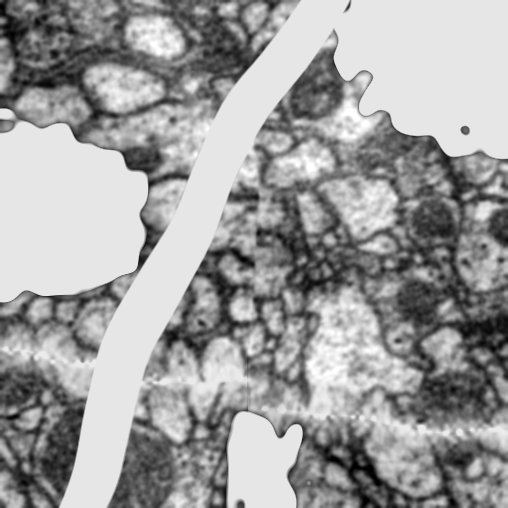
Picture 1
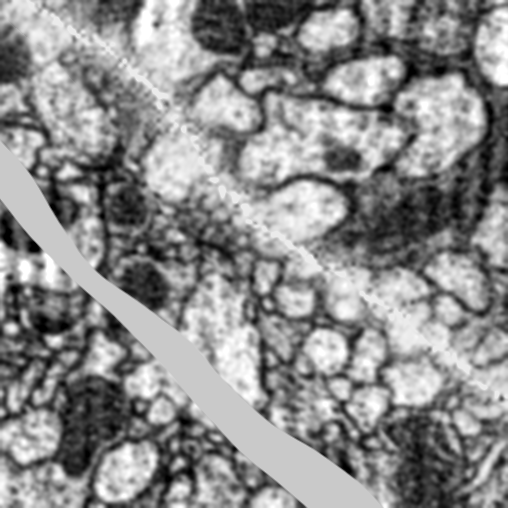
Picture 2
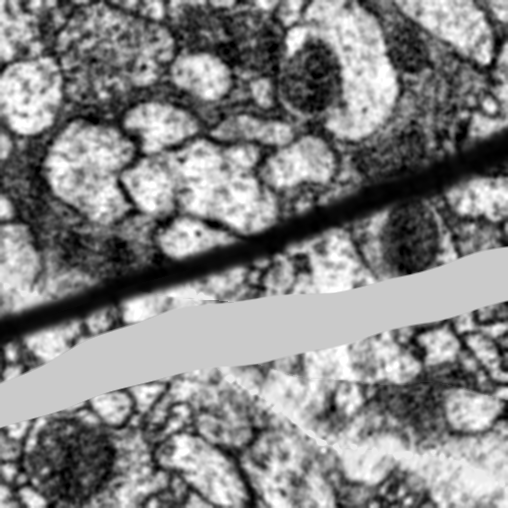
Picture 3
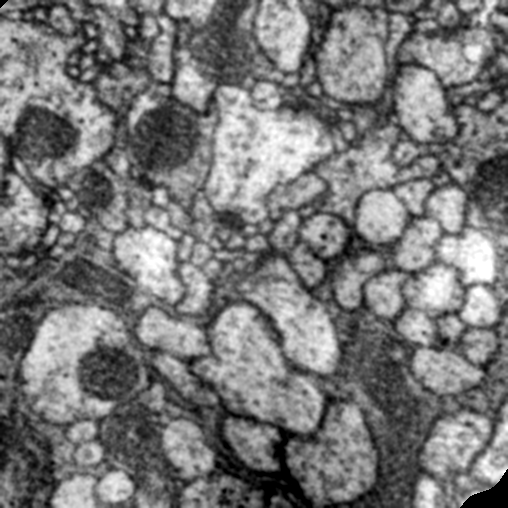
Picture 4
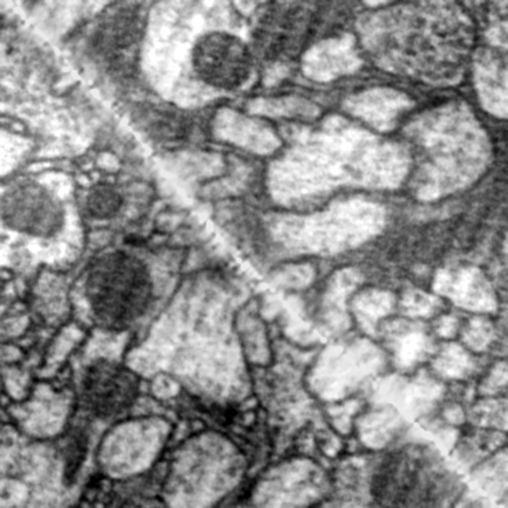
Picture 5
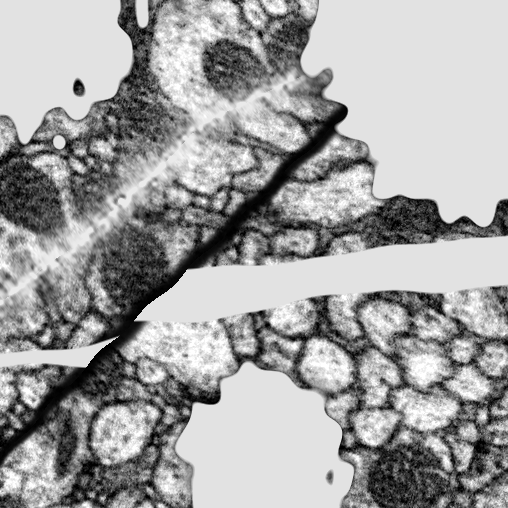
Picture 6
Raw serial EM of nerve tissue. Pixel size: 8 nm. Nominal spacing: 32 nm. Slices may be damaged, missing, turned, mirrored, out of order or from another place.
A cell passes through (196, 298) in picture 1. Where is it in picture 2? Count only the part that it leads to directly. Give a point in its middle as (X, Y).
(341, 300)

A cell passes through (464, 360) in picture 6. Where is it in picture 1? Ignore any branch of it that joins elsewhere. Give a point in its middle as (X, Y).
(65, 313)

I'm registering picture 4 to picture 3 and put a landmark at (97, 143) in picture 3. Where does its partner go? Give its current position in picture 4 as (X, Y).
(309, 469)

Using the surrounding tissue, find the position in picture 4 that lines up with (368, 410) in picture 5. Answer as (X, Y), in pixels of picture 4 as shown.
(431, 215)

